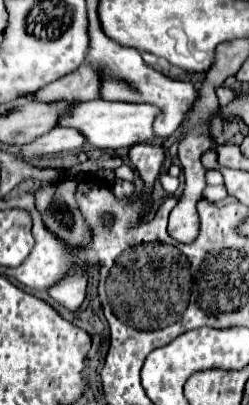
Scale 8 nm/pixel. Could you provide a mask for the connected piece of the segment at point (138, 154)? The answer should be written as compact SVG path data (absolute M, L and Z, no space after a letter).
M136 145L130 149L130 161L138 169L144 183L150 183L158 177L165 158L165 150L156 145Z

